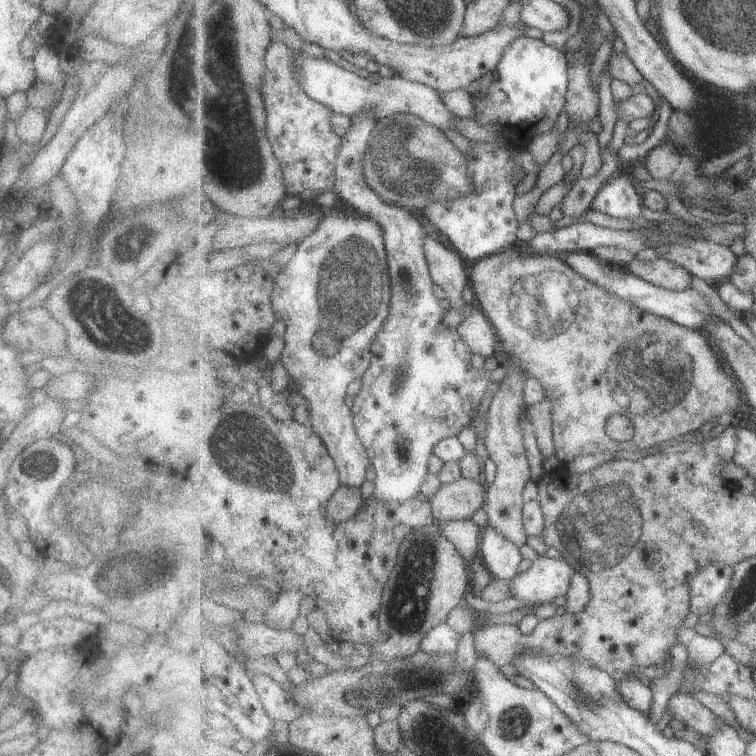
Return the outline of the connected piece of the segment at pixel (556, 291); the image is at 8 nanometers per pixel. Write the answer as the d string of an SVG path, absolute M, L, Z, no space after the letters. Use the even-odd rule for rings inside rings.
M520 245L510 246L509 249L498 252L496 255L478 260L474 264L468 264L468 271L470 272L470 282L473 283L477 292L477 305L495 325L497 334L503 343L504 351L510 352L512 358L516 362L520 362L520 366L528 372L528 378L532 376L532 378L537 378L541 381L544 393L552 398L552 404L556 406L553 418L557 446L556 455L565 463L573 461L580 456L593 456L606 451L622 452L622 450L627 450L638 452L638 450L652 448L656 444L666 442L666 440L672 440L678 438L678 436L684 436L685 434L696 432L696 430L701 430L700 428L708 421L715 421L720 416L724 416L726 412L735 413L739 420L744 418L740 412L744 396L738 390L736 380L722 366L720 356L714 352L712 343L710 344L710 339L701 331L678 324L676 321L670 320L665 316L646 312L643 308L638 308L636 304L632 304L632 302L616 296L614 292L604 290L604 286L588 280L587 276L582 276L573 266L564 262L564 259L561 259L557 255L538 256L538 254L532 254L530 250L521 249ZM616 414L623 414L636 423L636 431L632 439L617 441L608 436L606 424Z

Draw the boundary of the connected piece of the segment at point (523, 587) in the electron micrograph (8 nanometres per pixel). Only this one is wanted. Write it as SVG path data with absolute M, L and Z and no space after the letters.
M547 555L540 560L536 559L536 564L525 572L518 574L511 582L513 600L520 600L523 604L548 604L554 602L560 596L568 596L577 572L566 559L555 559Z

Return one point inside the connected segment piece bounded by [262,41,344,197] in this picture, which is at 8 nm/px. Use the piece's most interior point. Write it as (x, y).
(300, 127)

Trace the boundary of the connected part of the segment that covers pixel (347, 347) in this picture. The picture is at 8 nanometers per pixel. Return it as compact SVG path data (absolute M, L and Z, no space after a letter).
M337 211L330 212L330 215L323 219L320 228L308 240L298 245L296 256L281 265L275 273L278 272L280 276L275 279L272 300L274 308L278 310L278 316L288 326L281 360L288 368L299 394L307 400L311 413L309 424L326 441L337 462L341 472L340 484L361 489L366 484L371 460L364 442L358 436L352 408L346 404L346 394L348 395L348 386L368 372L374 360L374 342L392 312L390 306L393 284L386 232L374 216L349 218Z

